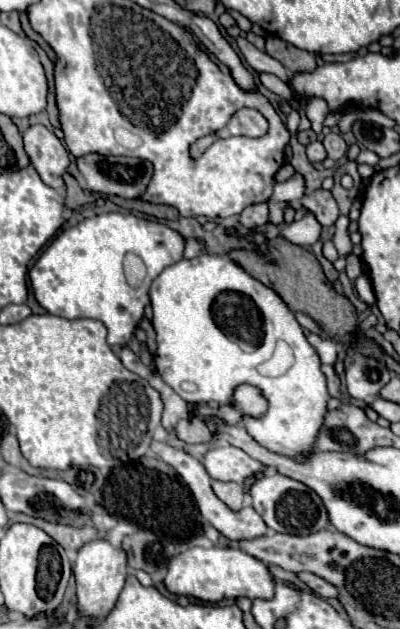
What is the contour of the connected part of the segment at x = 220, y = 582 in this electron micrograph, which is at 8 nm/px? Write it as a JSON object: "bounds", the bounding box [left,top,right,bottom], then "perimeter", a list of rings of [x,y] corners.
{"bounds":[165,548,273,602],"perimeter":[[[189,548],[175,558],[169,560],[167,576],[165,576],[165,588],[171,594],[195,598],[201,602],[219,602],[223,598],[239,598],[247,596],[251,600],[255,598],[271,598],[273,596],[273,578],[269,574],[269,568],[259,562],[257,558],[249,556],[247,552],[239,548]]]}

